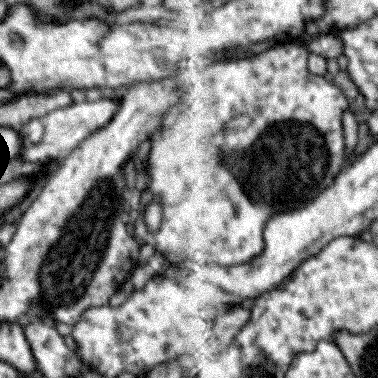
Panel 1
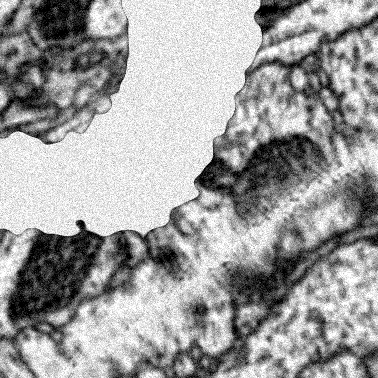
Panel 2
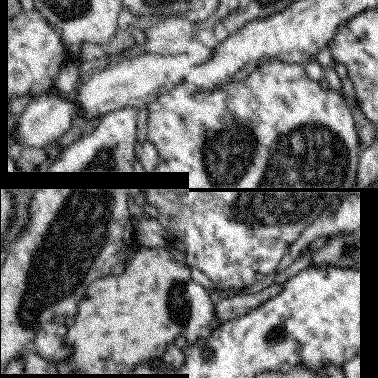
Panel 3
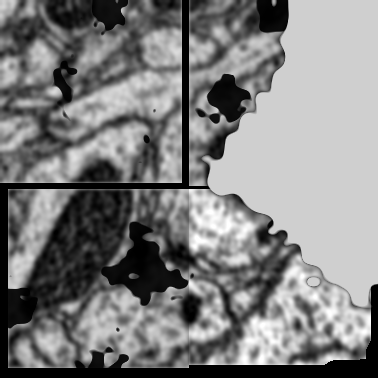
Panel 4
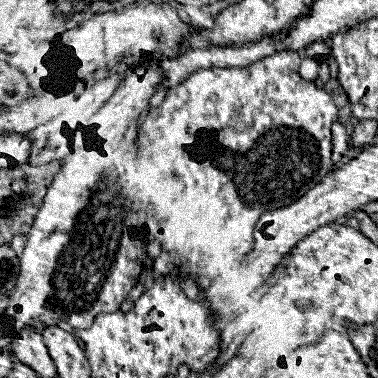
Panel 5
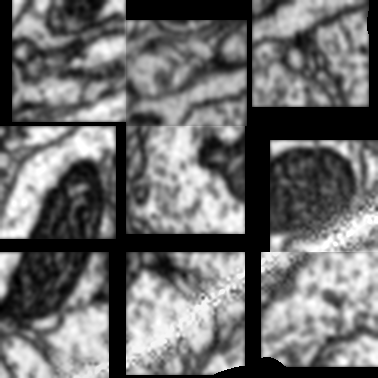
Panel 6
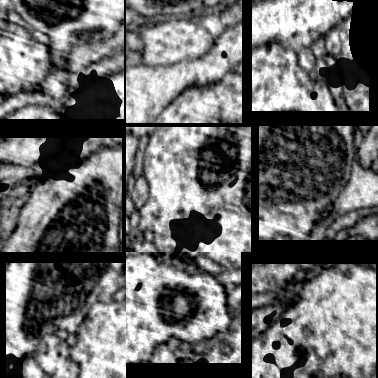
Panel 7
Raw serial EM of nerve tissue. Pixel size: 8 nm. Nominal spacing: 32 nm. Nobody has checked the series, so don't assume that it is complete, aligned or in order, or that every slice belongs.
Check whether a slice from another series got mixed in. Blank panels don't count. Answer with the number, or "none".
none

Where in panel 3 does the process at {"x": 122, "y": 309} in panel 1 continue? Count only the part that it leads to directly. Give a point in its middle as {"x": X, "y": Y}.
{"x": 124, "y": 320}

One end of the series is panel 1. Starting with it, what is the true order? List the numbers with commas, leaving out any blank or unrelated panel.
1, 5, 6, 2, 4, 7, 3

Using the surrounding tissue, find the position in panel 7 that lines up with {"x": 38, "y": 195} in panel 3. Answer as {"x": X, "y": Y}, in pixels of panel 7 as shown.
{"x": 33, "y": 200}

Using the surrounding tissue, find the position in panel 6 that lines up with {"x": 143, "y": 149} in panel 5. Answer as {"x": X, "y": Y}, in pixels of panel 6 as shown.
{"x": 148, "y": 151}

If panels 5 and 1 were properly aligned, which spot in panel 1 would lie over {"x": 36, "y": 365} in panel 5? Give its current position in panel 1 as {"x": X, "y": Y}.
{"x": 18, "y": 366}

